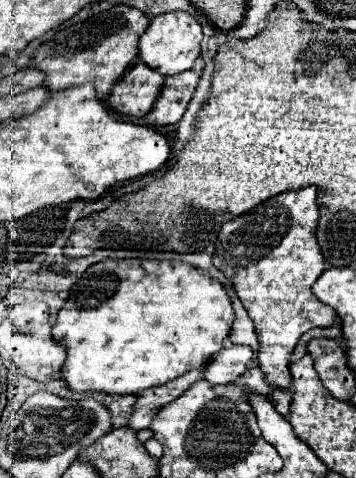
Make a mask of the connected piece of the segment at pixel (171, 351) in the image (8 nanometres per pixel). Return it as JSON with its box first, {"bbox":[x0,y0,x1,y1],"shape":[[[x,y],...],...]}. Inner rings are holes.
{"bbox":[52,258,234,394],"shape":[[[108,258],[108,260],[102,260],[100,264],[92,264],[88,268],[88,272],[84,272],[84,276],[72,286],[66,304],[58,312],[58,320],[52,328],[52,336],[68,348],[68,356],[62,366],[62,378],[66,380],[66,384],[72,390],[76,390],[76,392],[90,390],[90,392],[108,392],[108,394],[138,394],[146,388],[170,382],[178,376],[202,366],[204,362],[208,362],[218,350],[222,350],[222,342],[230,334],[232,322],[234,322],[234,308],[232,308],[232,300],[230,300],[226,288],[216,278],[202,274],[196,266],[184,264],[184,262],[168,262],[168,260],[136,260],[136,258],[110,260]]]}

